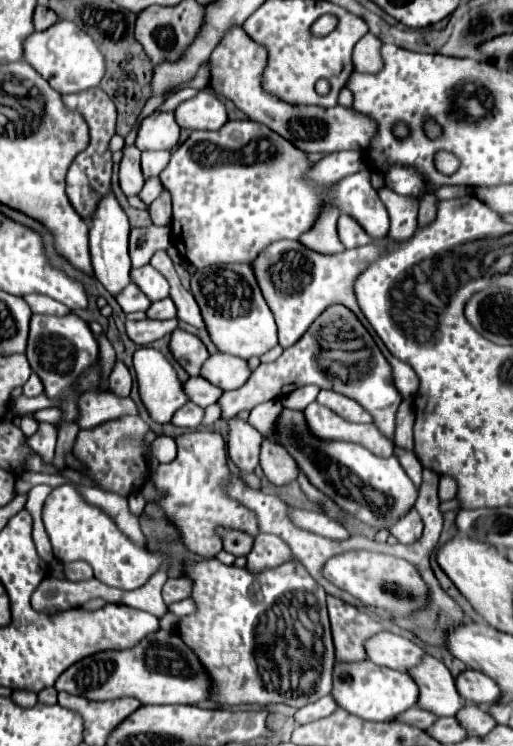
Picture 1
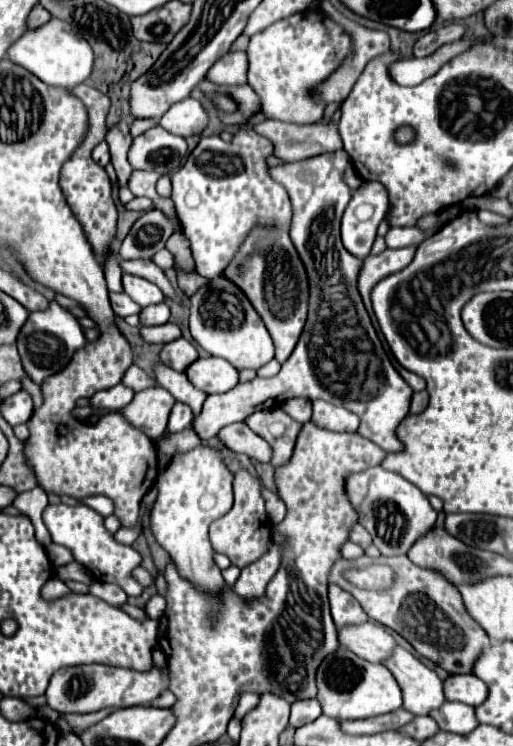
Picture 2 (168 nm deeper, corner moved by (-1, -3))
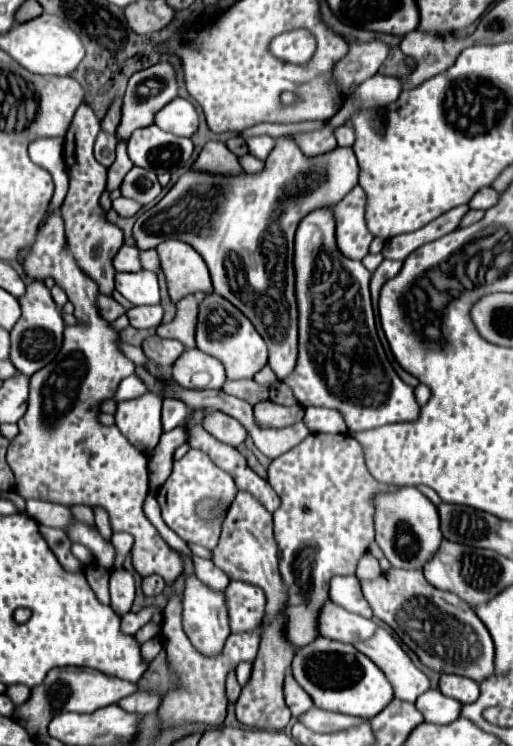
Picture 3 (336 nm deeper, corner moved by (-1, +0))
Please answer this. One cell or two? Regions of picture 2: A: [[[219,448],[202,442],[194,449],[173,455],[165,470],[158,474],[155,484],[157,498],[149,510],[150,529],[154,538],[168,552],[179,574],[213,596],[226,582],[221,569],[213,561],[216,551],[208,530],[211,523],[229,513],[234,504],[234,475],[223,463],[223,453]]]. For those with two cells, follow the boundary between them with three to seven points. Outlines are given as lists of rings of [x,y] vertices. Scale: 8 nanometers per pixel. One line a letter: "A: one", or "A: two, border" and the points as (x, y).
A: one

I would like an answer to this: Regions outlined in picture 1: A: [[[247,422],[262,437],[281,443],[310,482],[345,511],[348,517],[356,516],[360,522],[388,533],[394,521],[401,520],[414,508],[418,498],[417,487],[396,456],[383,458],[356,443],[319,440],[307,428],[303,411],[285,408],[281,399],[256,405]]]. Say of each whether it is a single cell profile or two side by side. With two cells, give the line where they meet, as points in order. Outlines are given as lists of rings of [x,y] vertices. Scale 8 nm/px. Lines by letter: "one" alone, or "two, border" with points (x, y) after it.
A: two, border (285, 408), (277, 418), (276, 431), (272, 438)

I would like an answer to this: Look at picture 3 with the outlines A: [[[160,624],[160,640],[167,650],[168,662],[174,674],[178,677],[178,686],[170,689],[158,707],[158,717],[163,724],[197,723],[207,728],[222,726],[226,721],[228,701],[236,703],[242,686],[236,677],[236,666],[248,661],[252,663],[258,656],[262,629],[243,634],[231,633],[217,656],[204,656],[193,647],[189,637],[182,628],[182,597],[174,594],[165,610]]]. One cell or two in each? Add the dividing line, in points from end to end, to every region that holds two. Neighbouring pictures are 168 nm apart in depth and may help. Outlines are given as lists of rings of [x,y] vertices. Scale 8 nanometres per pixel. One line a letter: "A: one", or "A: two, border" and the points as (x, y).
A: two, border (235, 669), (232, 668), (225, 678), (225, 697), (228, 700)

